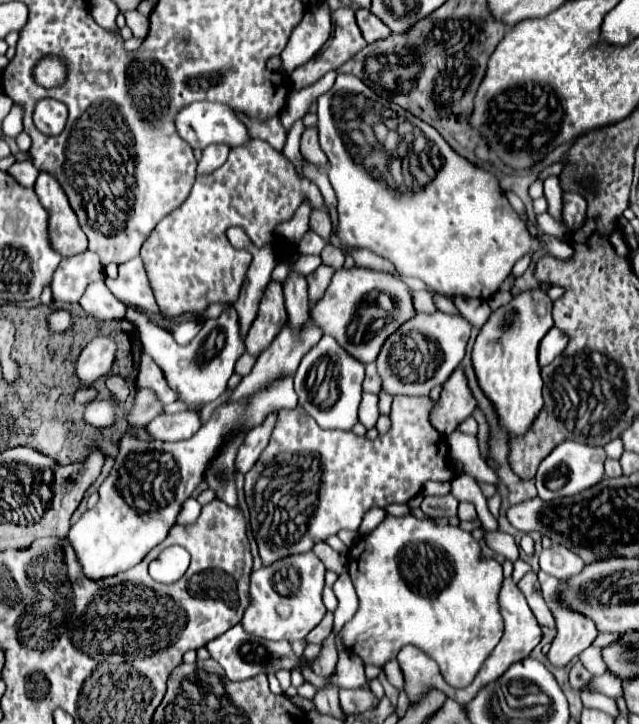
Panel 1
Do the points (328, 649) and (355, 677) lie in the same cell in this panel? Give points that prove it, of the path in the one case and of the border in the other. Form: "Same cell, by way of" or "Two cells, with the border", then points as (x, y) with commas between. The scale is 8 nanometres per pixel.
Two cells, with the border (327, 680), (330, 677), (333, 677), (334, 673), (336, 672), (339, 654)

